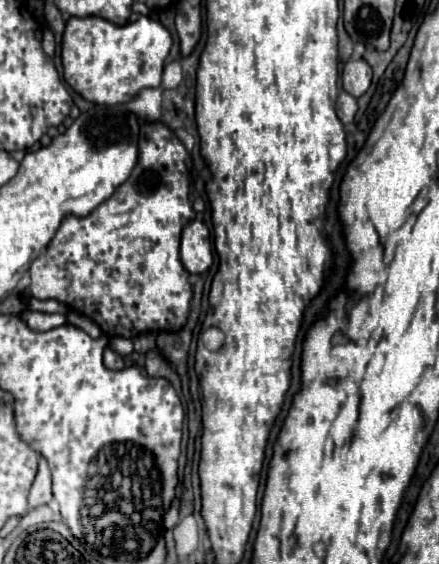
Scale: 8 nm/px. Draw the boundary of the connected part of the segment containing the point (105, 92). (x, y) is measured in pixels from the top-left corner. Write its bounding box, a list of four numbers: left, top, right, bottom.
[63,16,171,106]

